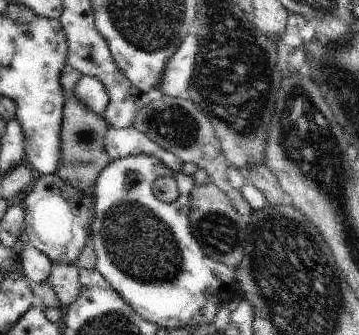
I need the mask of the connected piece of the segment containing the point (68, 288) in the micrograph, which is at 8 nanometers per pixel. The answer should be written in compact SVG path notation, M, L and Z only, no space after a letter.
M53 265L49 280L52 290L60 299L61 308L70 307L80 295L80 268L75 265Z

